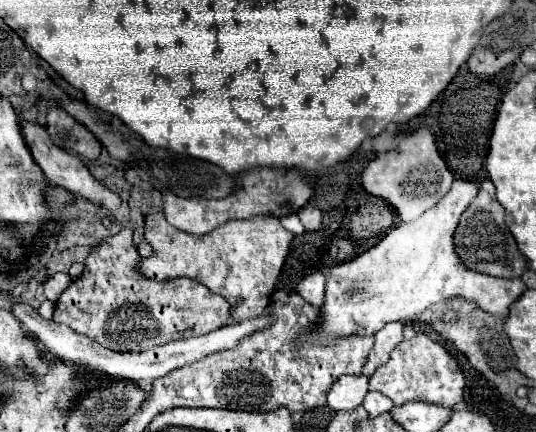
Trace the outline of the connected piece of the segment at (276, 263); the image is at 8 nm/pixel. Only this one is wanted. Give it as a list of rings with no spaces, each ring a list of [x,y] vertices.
[[[152,213],[146,217],[144,229],[146,229],[146,241],[152,245],[154,253],[148,259],[138,261],[138,265],[136,265],[138,273],[152,281],[168,281],[168,279],[176,279],[176,277],[188,277],[196,283],[202,283],[212,293],[222,295],[230,303],[230,317],[234,323],[262,315],[264,307],[270,303],[270,293],[280,275],[284,257],[286,257],[290,241],[292,241],[292,233],[286,231],[280,225],[280,221],[270,215],[258,215],[252,219],[244,219],[244,221],[228,221],[220,227],[216,227],[214,231],[198,237],[198,235],[188,235],[188,233],[178,231],[164,219],[162,213]]]

